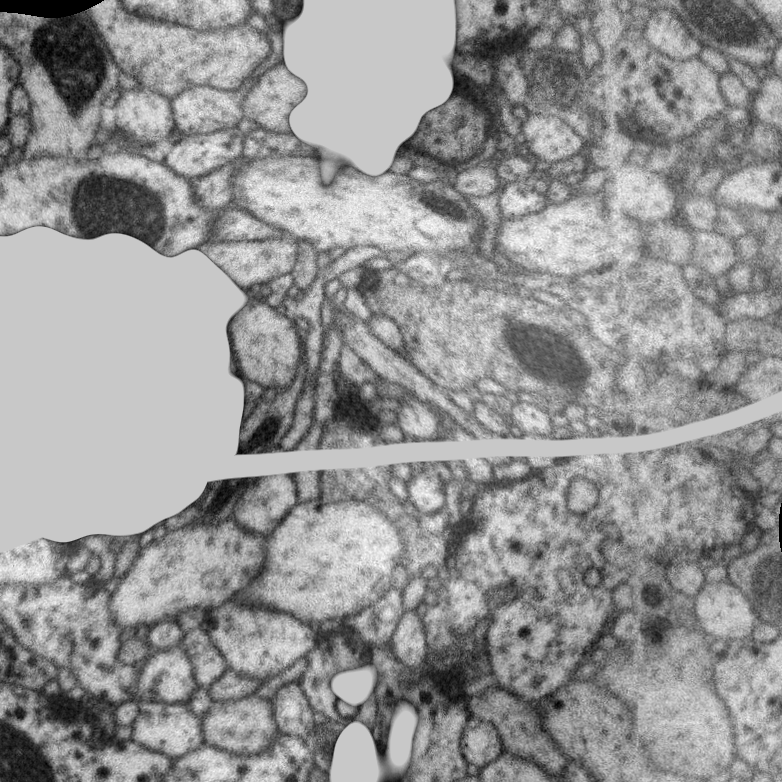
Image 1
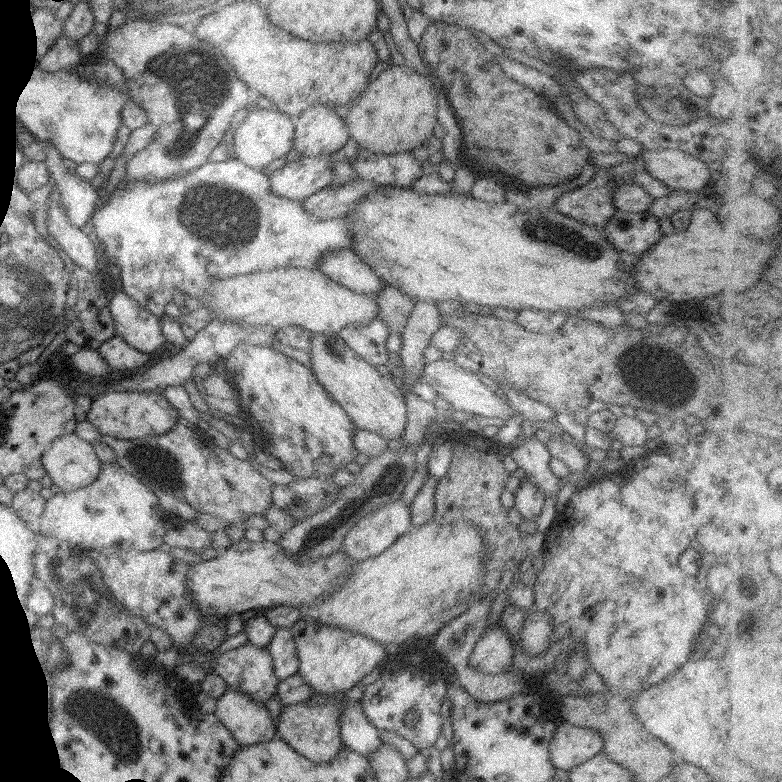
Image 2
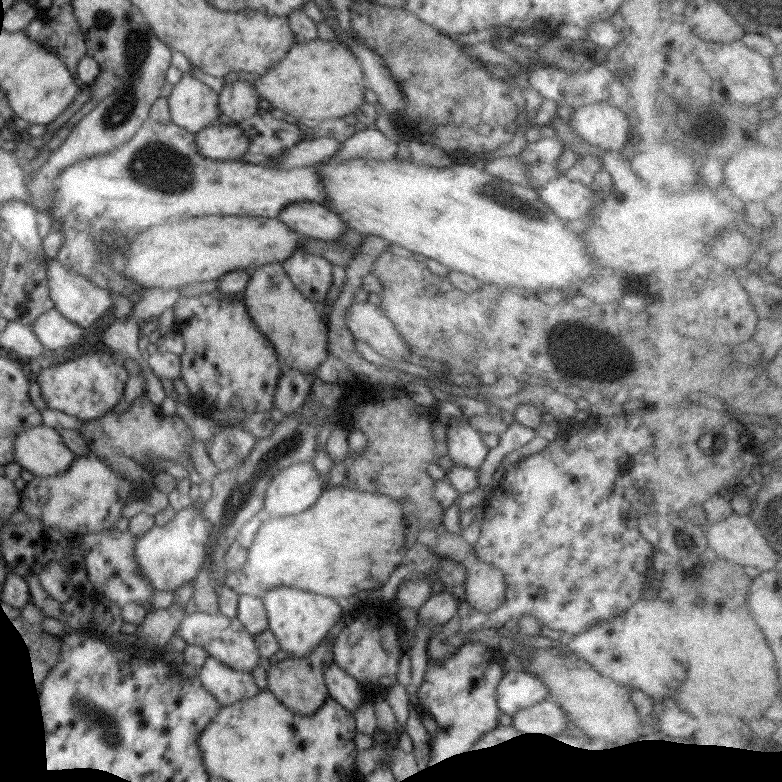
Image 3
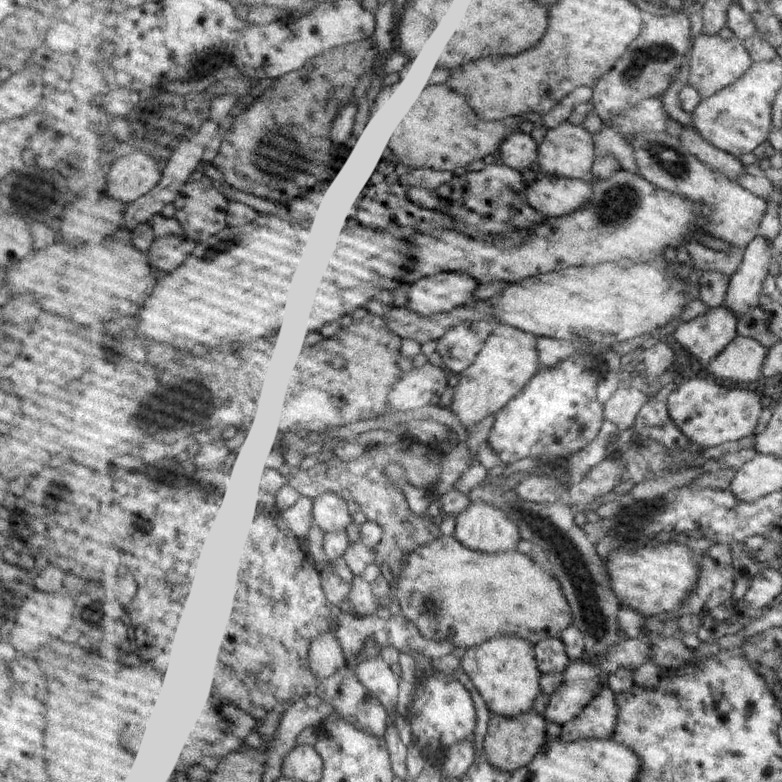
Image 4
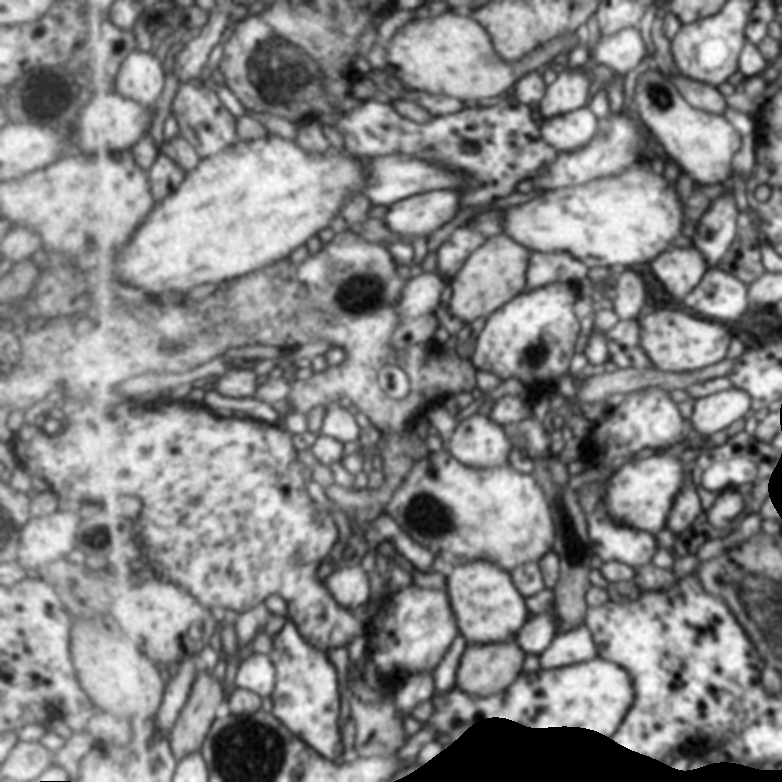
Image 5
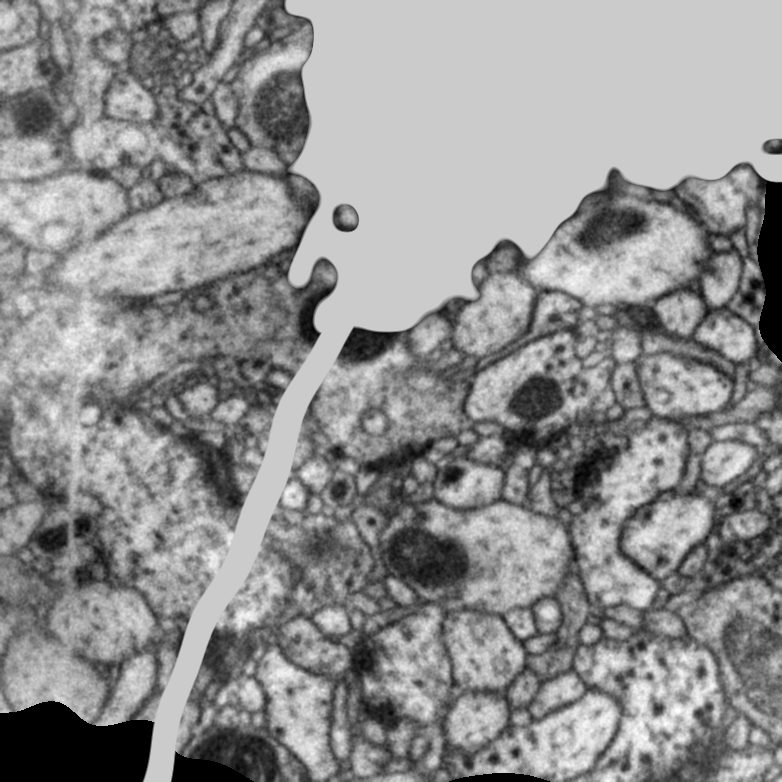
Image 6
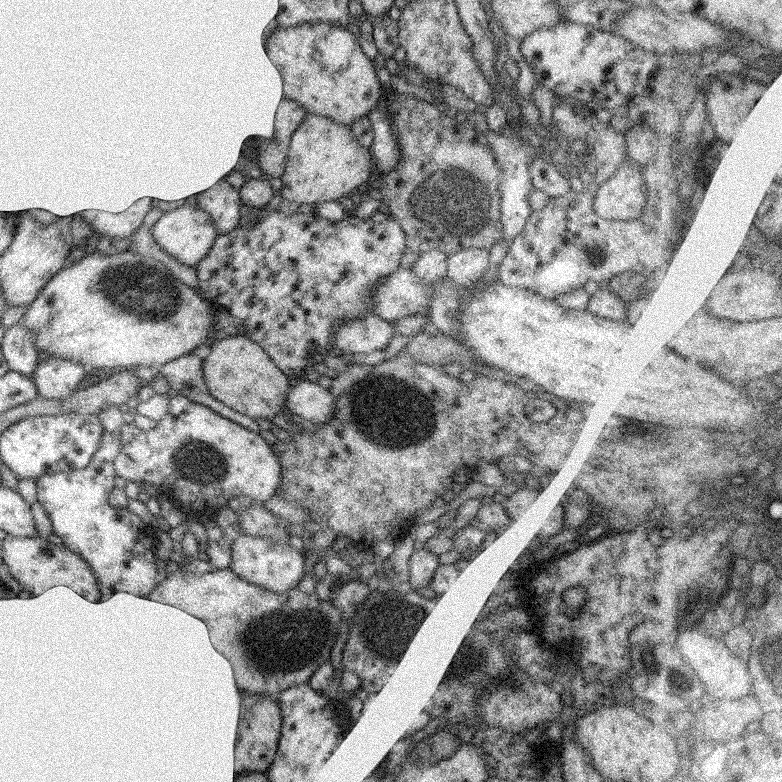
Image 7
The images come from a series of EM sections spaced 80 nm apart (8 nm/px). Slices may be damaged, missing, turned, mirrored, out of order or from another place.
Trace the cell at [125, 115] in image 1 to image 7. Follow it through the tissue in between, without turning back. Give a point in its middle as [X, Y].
[224, 202]

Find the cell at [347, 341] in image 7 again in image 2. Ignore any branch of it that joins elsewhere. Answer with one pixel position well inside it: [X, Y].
[344, 267]

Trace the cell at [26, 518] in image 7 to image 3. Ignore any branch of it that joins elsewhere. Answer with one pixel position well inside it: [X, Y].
[42, 451]

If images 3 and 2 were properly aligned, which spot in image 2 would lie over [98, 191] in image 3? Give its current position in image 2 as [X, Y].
[155, 232]

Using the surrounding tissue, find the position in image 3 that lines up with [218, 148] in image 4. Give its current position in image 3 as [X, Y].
[513, 103]

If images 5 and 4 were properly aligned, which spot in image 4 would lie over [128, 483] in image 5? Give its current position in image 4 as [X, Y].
[126, 557]

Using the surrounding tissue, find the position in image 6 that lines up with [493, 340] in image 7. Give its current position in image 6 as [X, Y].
[250, 236]

